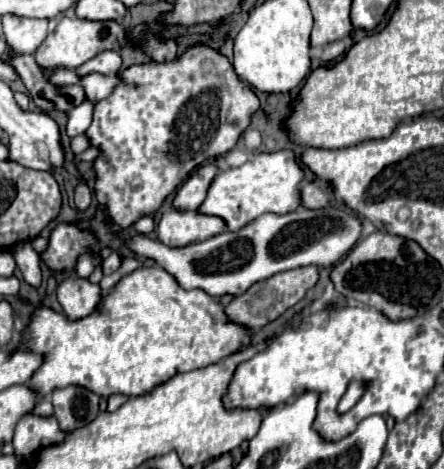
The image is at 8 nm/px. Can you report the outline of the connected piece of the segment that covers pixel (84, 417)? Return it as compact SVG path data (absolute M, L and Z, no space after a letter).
M66 387L66 389L56 389L52 393L54 417L58 419L60 429L64 433L72 433L84 427L84 423L96 419L98 403L100 397L82 387Z

